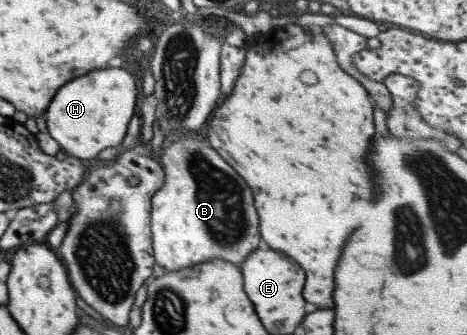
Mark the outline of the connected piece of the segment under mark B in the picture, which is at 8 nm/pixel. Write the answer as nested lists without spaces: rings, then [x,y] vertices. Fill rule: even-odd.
[[[183,132],[161,147],[159,165],[163,169],[163,187],[151,195],[149,227],[154,263],[164,271],[179,271],[211,259],[223,259],[239,267],[257,245],[262,245],[249,187],[205,141],[202,133]]]

